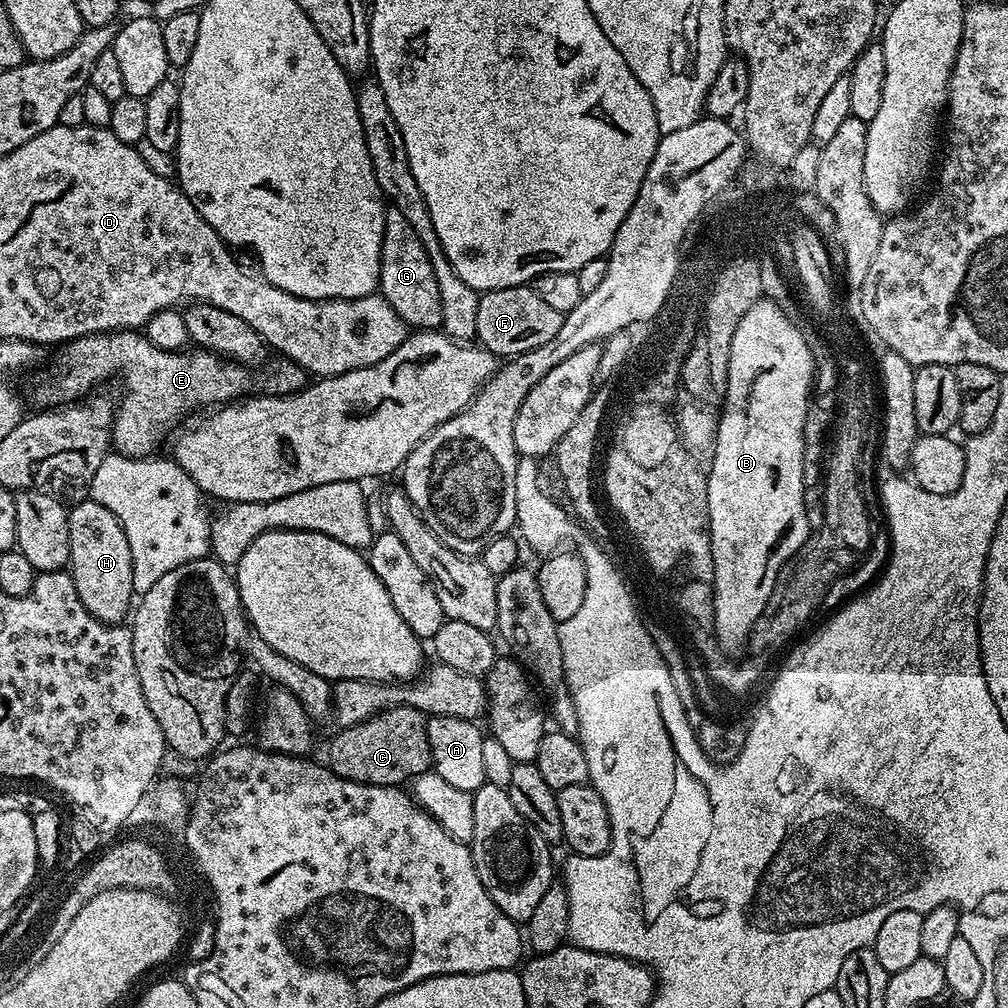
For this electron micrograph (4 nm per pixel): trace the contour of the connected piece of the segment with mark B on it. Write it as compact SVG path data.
M772 298L755 300L742 314L742 322L738 322L738 330L734 330L734 338L730 342L730 366L728 367L728 385L722 401L722 409L719 413L717 426L717 444L715 453L711 457L710 467L707 469L709 492L709 538L711 540L713 554L713 580L711 582L713 592L713 629L716 640L728 654L733 654L749 643L749 636L753 629L757 627L762 617L769 611L772 591L776 588L778 570L782 570L784 563L791 558L794 553L808 540L810 529L808 527L807 507L804 505L803 484L803 454L804 454L804 427L810 401L814 396L814 373L816 371L816 361L812 358L812 351L808 345L807 335L792 325L792 316L783 313L779 303Z

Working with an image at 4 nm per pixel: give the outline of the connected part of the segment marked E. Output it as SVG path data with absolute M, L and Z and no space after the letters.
M136 330L90 334L77 340L68 341L59 349L59 352L60 357L57 358L52 373L36 388L37 402L40 403L40 406L60 406L65 402L79 401L95 389L92 388L95 384L100 384L103 380L108 380L111 376L124 372L124 401L115 409L110 429L111 447L124 456L151 457L153 454L159 453L161 451L159 450L160 443L163 442L164 436L171 437L177 431L181 421L189 414L200 409L208 410L213 406L223 406L229 402L235 402L247 397L253 391L253 369L251 367L238 364L234 360L227 360L224 356L217 356L216 353L207 350L181 350L178 352L162 350L151 344L147 336Z

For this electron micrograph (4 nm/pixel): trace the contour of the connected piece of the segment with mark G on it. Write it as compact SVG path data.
M389 207L384 213L378 292L386 302L390 302L390 306L394 306L394 314L398 314L398 318L402 318L402 322L408 325L409 329L436 330L440 328L442 322L442 294L438 294L438 278L434 278L434 270L430 266L426 246L422 246L418 234L414 234L414 226L410 226L410 222L406 222L406 217L393 207Z

